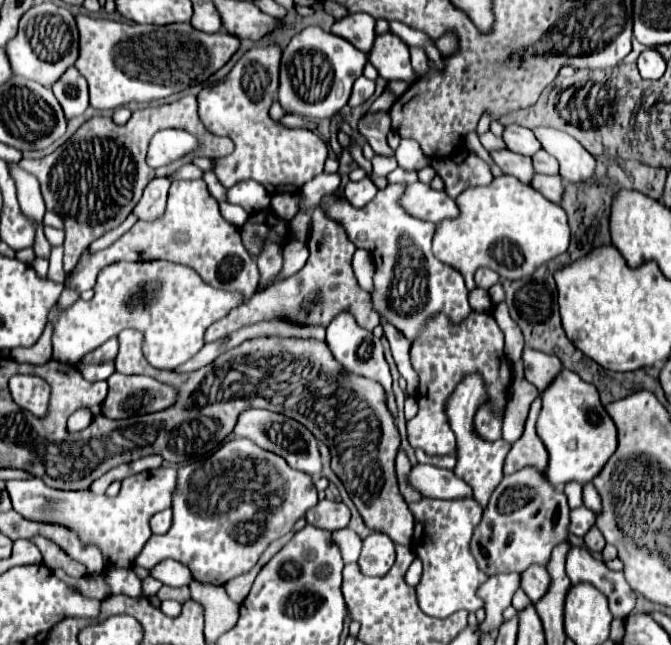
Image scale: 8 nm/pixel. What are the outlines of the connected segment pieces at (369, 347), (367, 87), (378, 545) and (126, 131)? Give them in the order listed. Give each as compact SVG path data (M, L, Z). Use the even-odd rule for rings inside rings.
M348 312L338 314L330 322L330 326L326 328L326 344L328 344L330 352L334 354L334 358L342 364L342 368L346 372L376 380L376 382L380 382L386 388L386 392L392 392L392 376L390 376L390 370L388 370L388 362L384 360L384 352L382 352L380 340L374 338L372 332L360 328L356 324L356 320Z
M360 76L356 82L354 82L354 90L352 90L352 96L350 96L350 106L358 106L358 104L364 104L370 96L374 94L374 82Z
M372 532L362 540L362 554L358 558L364 576L384 576L394 564L394 542L382 532Z
M184 96L172 104L164 104L164 106L158 106L158 108L142 108L142 110L136 110L132 114L132 118L124 124L124 126L118 126L114 124L112 118L102 118L102 116L96 116L88 122L84 122L78 132L66 142L62 144L56 152L52 152L50 156L46 158L40 158L40 160L26 160L22 158L22 162L18 166L22 166L26 172L34 174L42 186L42 196L44 196L44 202L46 202L46 208L56 212L66 228L66 240L64 240L64 270L70 272L80 254L96 240L100 238L102 234L106 234L108 230L116 228L118 224L122 224L126 220L126 216L134 210L134 206L138 204L140 196L142 196L142 190L146 188L146 184L156 178L156 176L170 176L174 174L174 170L178 170L182 164L186 162L192 162L190 158L184 158L180 162L174 162L172 166L164 166L164 168L150 168L146 164L146 150L148 150L148 144L150 144L150 138L162 130L162 128L182 128L194 136L198 136L202 140L202 148L196 150L192 156L208 156L208 158L222 158L222 156L228 156L234 152L234 142L226 136L216 136L216 134L210 134L206 130L206 126L202 124L200 116L198 116L198 102L196 102L196 96Z

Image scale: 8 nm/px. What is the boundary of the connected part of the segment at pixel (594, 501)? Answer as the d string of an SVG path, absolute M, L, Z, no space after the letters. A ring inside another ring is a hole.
M584 484L584 506L590 508L594 514L602 514L602 498L594 484Z

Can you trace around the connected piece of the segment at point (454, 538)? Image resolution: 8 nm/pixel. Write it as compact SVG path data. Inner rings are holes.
M424 498L410 504L414 514L414 540L412 548L424 564L422 578L416 586L418 604L422 612L434 618L446 618L458 610L476 612L482 608L482 598L478 598L478 586L486 582L486 574L478 570L474 556L470 554L470 536L474 536L474 526L482 518L482 506L474 500L430 500Z

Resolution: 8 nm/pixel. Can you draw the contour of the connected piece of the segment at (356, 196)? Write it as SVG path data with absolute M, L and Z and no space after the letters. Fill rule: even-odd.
M364 178L360 182L348 182L344 188L344 196L352 206L364 206L376 196L378 188L370 178Z

